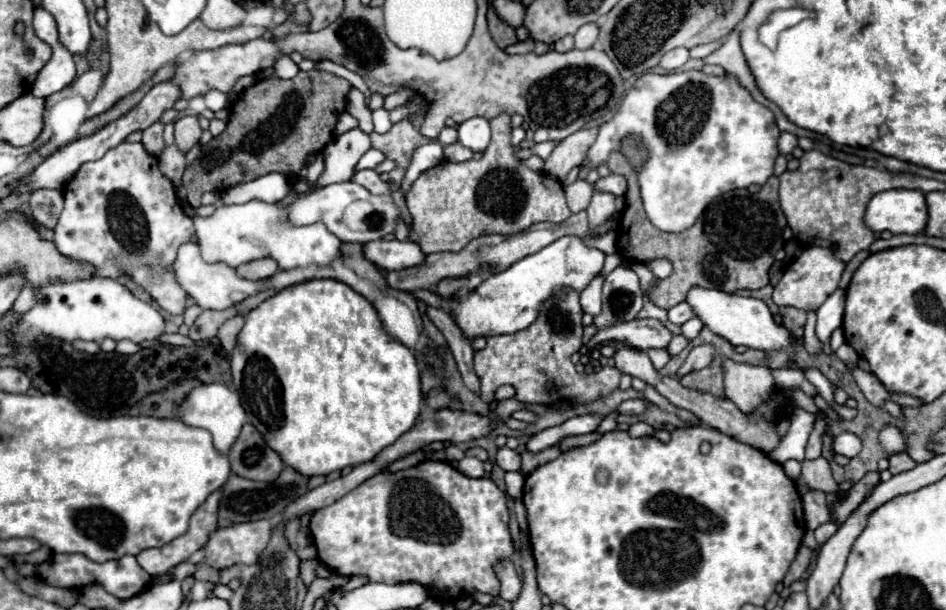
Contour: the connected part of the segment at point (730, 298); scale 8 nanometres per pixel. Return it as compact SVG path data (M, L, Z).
M692 287L686 295L686 303L692 307L696 317L716 335L724 337L734 347L754 347L762 351L776 351L784 349L792 343L792 335L784 325L776 325L772 319L772 313L768 311L766 303L752 297L740 297L736 293L724 293L720 289L704 289L704 287Z

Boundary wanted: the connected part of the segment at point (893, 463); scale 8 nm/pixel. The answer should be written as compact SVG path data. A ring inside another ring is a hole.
M906 451L890 457L890 473L892 473L892 475L910 471L910 469L914 469L914 467L916 467L916 461L914 461Z

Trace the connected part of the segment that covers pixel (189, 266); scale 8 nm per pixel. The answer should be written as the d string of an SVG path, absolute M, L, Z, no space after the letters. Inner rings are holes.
M188 241L178 249L178 257L168 267L172 269L178 285L202 307L202 309L228 309L242 299L258 293L258 281L248 281L236 275L236 271L224 263L206 263L200 257L200 249L196 243Z

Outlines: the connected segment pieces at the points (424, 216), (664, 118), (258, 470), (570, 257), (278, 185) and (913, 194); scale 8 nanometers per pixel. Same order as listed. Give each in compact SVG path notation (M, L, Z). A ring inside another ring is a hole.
M500 113L494 119L490 119L492 129L492 141L488 149L484 151L482 159L470 159L464 163L440 163L424 173L414 181L412 189L406 195L406 205L414 221L414 231L420 235L420 245L424 253L434 251L462 251L474 237L488 235L488 233L500 233L500 235L512 235L522 233L528 229L528 225L550 221L560 223L566 221L572 211L566 205L564 189L558 179L550 177L542 171L532 171L526 167L522 159L514 155L510 137L512 137L512 123L508 113Z
M680 71L680 73L644 73L636 79L632 89L622 99L614 117L600 127L596 143L590 147L588 157L582 165L598 167L606 163L612 151L620 151L622 137L636 135L650 149L650 157L646 165L638 171L638 183L642 191L644 209L648 219L662 231L680 233L690 229L706 205L732 189L746 189L750 185L764 185L772 175L774 161L778 153L778 137L780 129L776 125L774 113L756 103L752 95L732 77L724 75L706 75L704 71Z
M246 423L238 441L228 453L232 473L252 481L276 481L284 463L274 449L268 449L252 423Z
M560 237L538 253L516 261L512 267L488 275L460 303L456 303L452 309L454 323L462 329L462 335L468 341L474 341L476 337L504 335L526 329L536 321L538 309L548 297L568 289L582 291L592 281L592 277L602 271L604 257L606 255L600 249L586 247L578 237Z
M268 173L264 177L258 177L250 183L236 185L222 193L222 203L246 203L252 199L266 201L266 203L280 203L292 189L292 181L284 177L282 173Z
M888 189L870 197L864 225L876 233L922 233L928 221L924 193L918 189Z

